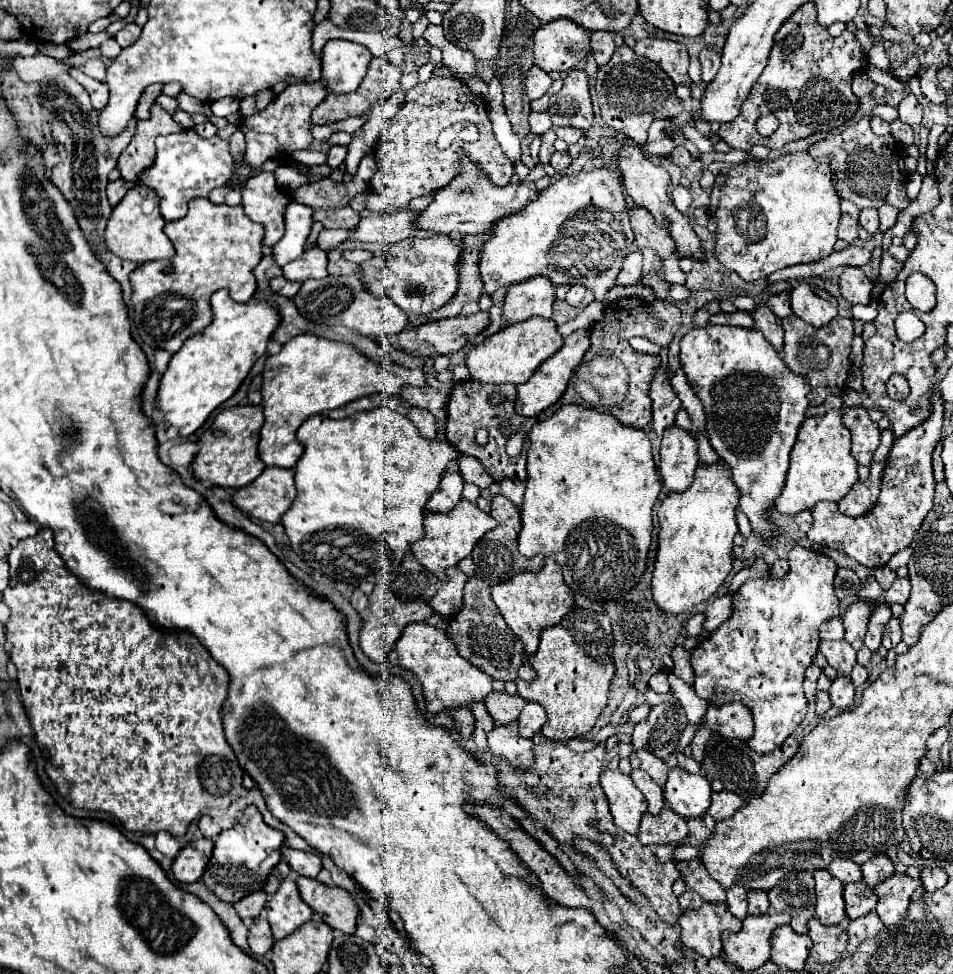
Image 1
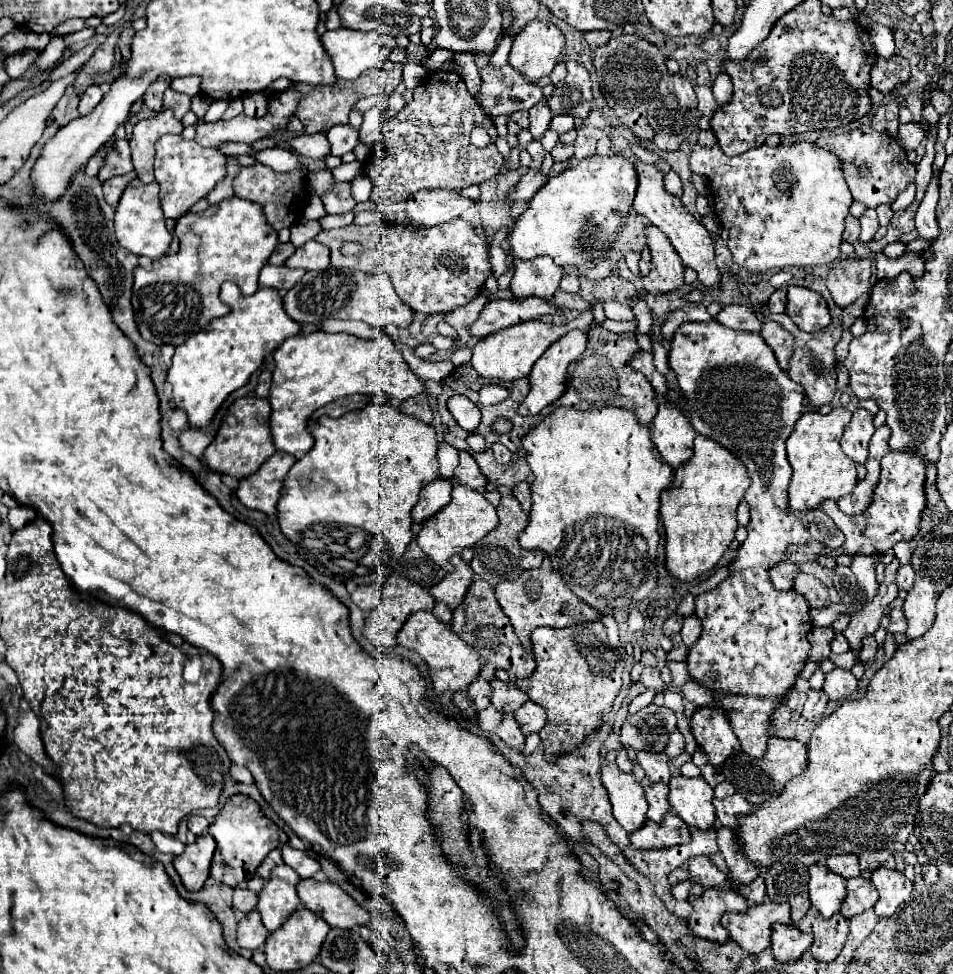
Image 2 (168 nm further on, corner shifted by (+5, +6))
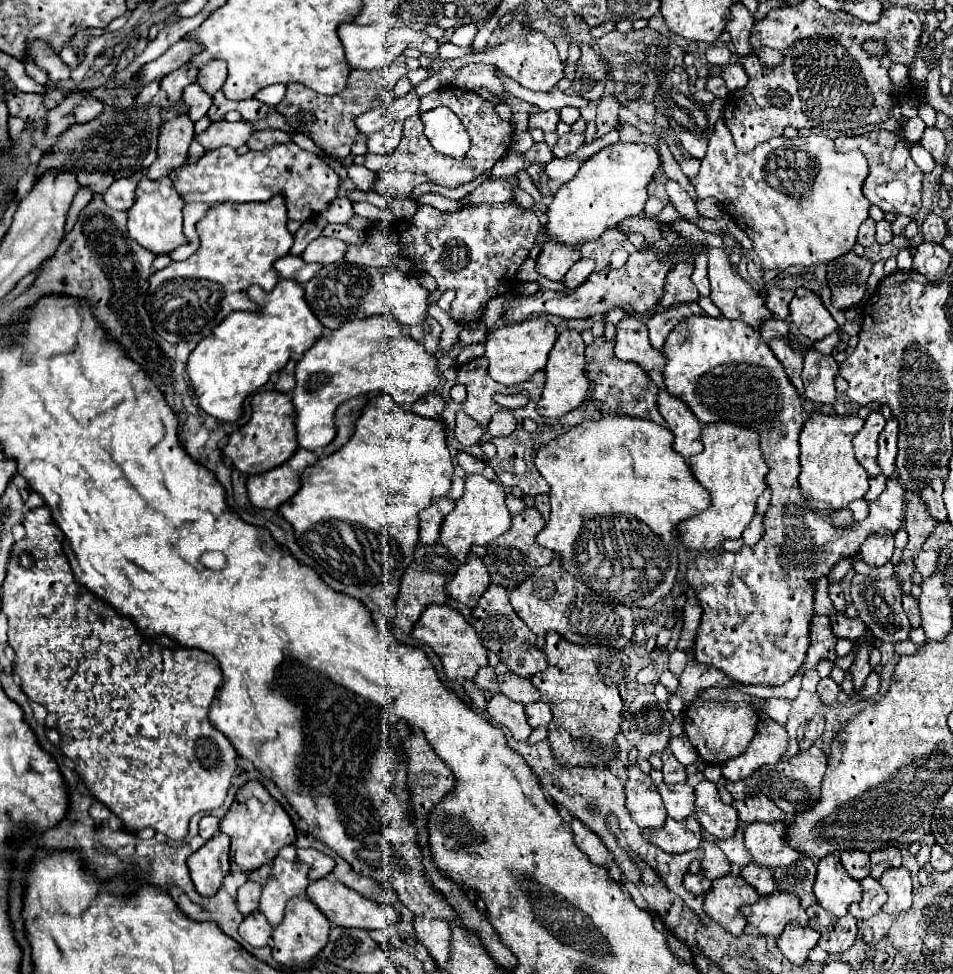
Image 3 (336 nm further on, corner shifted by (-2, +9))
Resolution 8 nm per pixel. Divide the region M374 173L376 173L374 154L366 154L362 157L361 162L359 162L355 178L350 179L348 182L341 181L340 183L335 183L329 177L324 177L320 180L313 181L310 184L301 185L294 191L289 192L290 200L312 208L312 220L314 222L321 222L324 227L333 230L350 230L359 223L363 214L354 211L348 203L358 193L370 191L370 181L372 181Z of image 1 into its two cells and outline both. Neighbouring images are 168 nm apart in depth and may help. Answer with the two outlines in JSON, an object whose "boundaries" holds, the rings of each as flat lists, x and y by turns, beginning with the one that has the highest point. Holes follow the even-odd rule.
{"boundaries":[[[366,154,359,162,355,178,348,182,335,183,329,177,324,177,289,192,290,200,316,209,344,208,358,193,370,191,374,173,374,154]],[[350,205,344,208,312,208,312,220,314,222,321,222,326,228,337,229,352,229,362,219,363,214,354,211]]]}

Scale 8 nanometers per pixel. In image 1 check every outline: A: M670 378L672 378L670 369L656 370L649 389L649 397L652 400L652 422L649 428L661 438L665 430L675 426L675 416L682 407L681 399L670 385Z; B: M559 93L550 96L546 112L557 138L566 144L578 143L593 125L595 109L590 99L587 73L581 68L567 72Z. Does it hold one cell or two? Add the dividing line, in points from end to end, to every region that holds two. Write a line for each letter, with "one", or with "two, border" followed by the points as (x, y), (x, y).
A: one
B: two, border (554, 128), (556, 126), (571, 126), (584, 132)

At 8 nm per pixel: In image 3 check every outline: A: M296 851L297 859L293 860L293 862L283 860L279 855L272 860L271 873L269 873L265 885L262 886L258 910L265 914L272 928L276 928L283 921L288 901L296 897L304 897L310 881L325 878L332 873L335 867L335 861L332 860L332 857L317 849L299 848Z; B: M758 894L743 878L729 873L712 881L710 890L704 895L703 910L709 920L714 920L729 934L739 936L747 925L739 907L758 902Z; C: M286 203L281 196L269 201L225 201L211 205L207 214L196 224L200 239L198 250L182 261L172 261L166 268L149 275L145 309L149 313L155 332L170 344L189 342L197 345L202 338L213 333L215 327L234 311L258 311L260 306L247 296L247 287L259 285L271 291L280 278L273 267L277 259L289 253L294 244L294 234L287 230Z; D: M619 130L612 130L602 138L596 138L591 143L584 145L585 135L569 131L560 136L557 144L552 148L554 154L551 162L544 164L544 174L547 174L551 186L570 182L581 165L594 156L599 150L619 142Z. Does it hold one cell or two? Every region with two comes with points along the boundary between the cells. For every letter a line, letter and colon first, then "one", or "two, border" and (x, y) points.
A: two, border (297, 859), (307, 866), (307, 877), (310, 880)
B: one
C: one
D: two, border (584, 145), (581, 145), (565, 157), (553, 157)

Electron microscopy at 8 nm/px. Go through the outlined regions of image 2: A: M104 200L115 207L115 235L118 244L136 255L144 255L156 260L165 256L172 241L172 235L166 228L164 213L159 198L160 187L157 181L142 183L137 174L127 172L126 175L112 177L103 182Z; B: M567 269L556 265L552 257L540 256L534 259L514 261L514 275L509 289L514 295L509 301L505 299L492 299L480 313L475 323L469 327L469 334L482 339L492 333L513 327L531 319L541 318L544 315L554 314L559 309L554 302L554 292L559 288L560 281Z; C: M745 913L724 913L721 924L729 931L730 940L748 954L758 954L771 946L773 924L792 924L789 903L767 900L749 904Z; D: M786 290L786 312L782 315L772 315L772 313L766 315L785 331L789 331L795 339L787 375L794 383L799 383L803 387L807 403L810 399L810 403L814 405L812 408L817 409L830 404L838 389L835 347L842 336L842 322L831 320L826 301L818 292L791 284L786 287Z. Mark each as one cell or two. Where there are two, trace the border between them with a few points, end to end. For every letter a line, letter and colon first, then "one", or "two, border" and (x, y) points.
A: two, border (136, 178), (133, 178), (124, 187), (115, 207)
B: two, border (514, 298), (540, 297), (551, 300)
C: one
D: two, border (784, 312), (801, 330), (807, 332), (819, 330), (831, 322)

